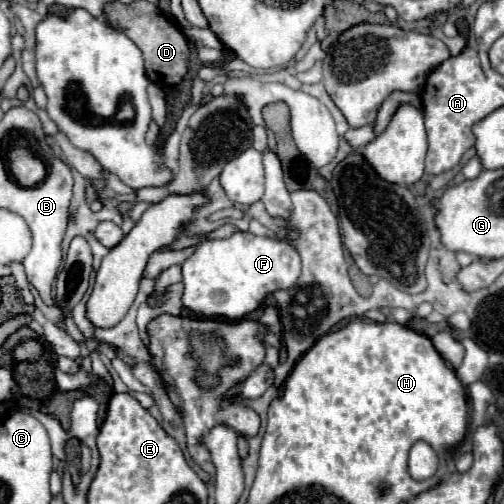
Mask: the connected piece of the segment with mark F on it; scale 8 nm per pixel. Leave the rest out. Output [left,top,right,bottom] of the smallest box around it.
[183,232,301,320]

